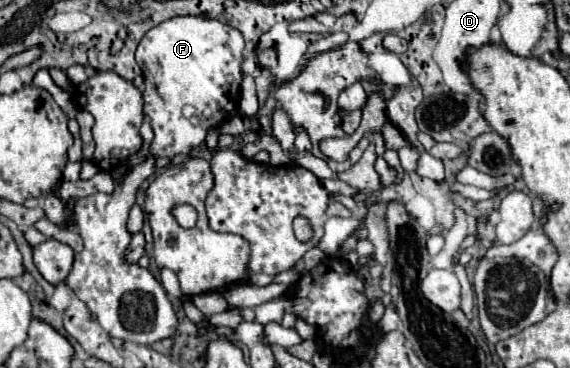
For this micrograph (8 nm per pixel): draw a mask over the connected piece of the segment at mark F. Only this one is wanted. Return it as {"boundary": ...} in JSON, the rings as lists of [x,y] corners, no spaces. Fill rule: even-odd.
{"boundary":[[[173,16],[157,24],[143,36],[143,40],[137,46],[137,62],[145,72],[147,90],[143,92],[143,98],[145,98],[145,114],[151,116],[151,126],[155,132],[155,138],[151,142],[151,154],[155,158],[159,156],[173,158],[177,154],[187,154],[205,140],[209,128],[217,128],[219,124],[237,114],[239,86],[243,80],[241,74],[243,46],[245,42],[237,28],[207,16]],[[185,104],[195,106],[193,122],[185,120],[181,114],[181,108]]]}

